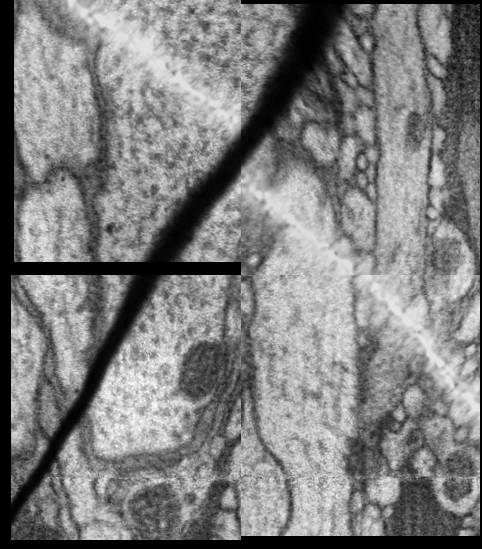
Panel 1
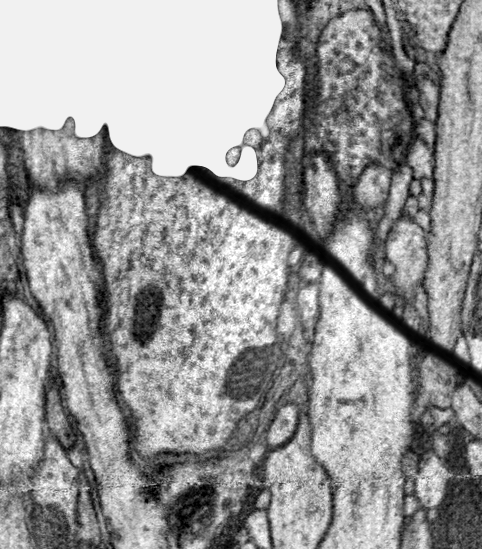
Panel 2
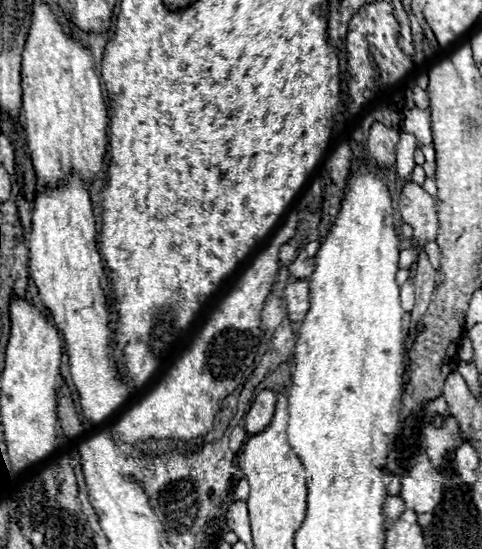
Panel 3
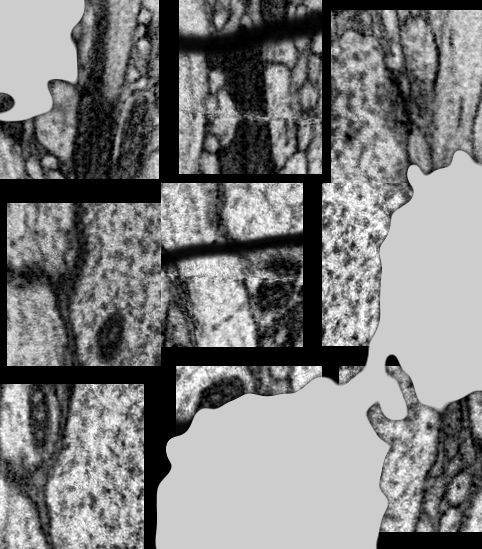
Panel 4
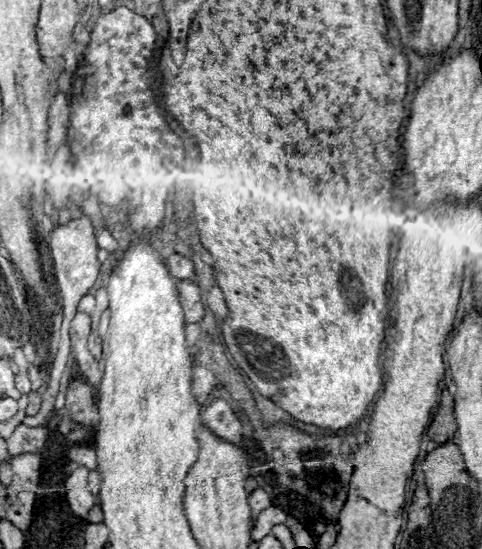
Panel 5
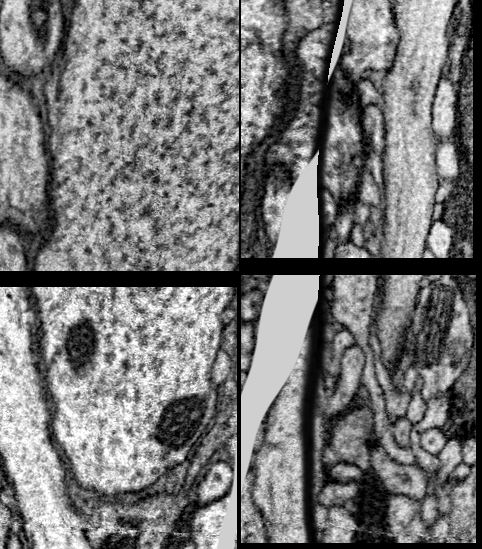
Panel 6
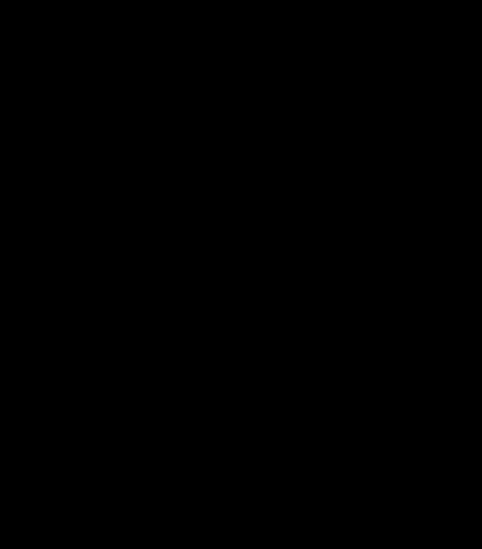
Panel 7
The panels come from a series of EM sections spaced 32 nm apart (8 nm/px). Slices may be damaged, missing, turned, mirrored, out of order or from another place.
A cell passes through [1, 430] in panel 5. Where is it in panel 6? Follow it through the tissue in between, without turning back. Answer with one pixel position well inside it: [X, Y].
[428, 463]

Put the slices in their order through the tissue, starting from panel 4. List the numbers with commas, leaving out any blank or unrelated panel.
4, 5, 6, 2, 3, 1

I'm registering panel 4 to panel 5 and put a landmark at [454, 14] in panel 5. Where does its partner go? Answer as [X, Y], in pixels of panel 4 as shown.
[0, 420]

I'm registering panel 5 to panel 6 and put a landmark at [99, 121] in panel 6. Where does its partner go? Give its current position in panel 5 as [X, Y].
[347, 92]

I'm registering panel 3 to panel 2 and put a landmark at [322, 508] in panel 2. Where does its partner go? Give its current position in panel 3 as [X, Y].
[295, 500]

